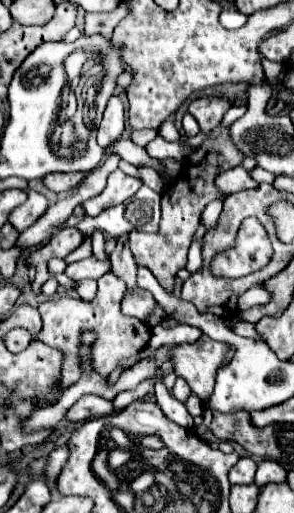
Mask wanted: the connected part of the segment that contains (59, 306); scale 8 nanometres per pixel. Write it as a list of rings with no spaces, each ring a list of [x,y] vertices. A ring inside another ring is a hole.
[[[106,273],[98,279],[98,293],[92,301],[82,301],[82,299],[74,299],[74,297],[58,297],[58,299],[48,299],[38,305],[40,317],[44,321],[44,327],[40,331],[42,341],[50,343],[50,347],[54,347],[54,349],[60,349],[64,355],[60,393],[66,391],[70,385],[74,385],[82,375],[82,367],[80,367],[82,329],[94,329],[94,333],[96,333],[96,341],[90,351],[90,365],[98,375],[104,375],[104,377],[108,377],[114,369],[118,369],[120,361],[130,359],[130,357],[140,357],[142,351],[146,349],[150,335],[152,335],[150,327],[138,319],[126,317],[120,311],[118,291],[126,291],[126,285],[112,273]]]

